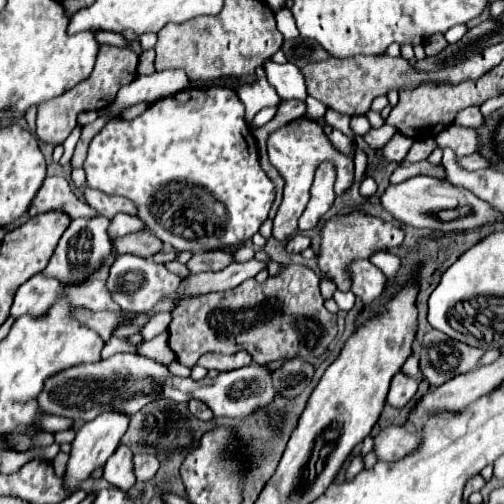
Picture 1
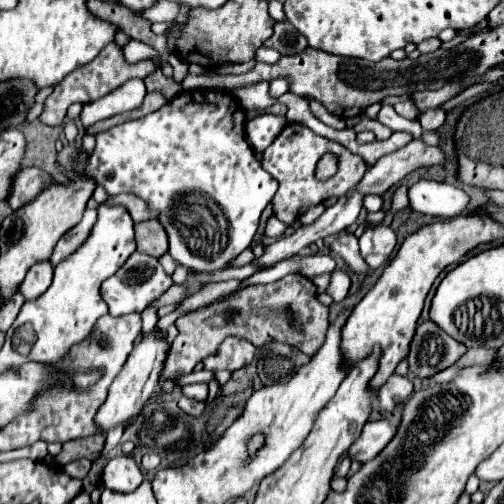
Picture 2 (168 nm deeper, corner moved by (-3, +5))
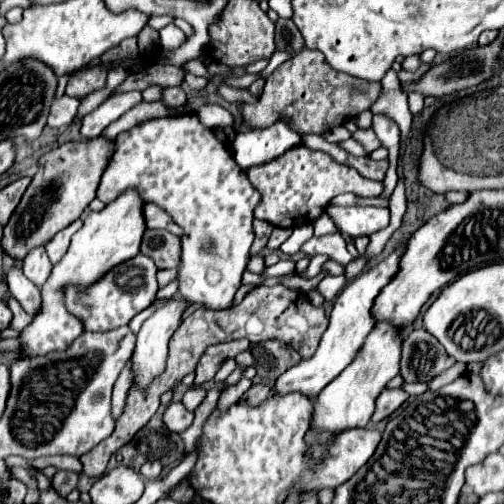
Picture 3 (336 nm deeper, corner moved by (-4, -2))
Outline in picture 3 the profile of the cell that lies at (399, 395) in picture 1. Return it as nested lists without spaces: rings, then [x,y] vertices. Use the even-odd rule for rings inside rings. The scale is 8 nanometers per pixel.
[[[384,389],[380,393],[380,397],[376,399],[376,411],[372,415],[372,423],[378,423],[378,421],[390,417],[406,399],[408,399],[408,395],[402,389]]]

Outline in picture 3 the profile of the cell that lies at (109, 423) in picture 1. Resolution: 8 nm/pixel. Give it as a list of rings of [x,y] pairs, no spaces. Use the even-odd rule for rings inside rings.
[[[174,297],[170,299],[166,305],[158,307],[140,327],[140,331],[136,333],[136,349],[132,355],[132,363],[134,363],[134,383],[146,387],[146,383],[150,383],[150,379],[154,379],[156,375],[160,375],[164,371],[166,365],[166,355],[168,355],[168,341],[174,335],[174,331],[178,329],[178,325],[182,323],[182,315],[184,311],[190,307],[190,301],[182,299],[182,297]]]

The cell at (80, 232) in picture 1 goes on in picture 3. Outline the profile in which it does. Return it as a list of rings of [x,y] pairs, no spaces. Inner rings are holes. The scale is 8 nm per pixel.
[[[78,219],[78,221],[70,223],[66,229],[58,231],[58,233],[44,245],[44,247],[46,247],[46,253],[48,253],[48,257],[50,257],[52,263],[58,263],[58,261],[66,255],[68,245],[70,245],[70,239],[72,239],[72,235],[74,235],[80,227],[82,227],[82,221]]]

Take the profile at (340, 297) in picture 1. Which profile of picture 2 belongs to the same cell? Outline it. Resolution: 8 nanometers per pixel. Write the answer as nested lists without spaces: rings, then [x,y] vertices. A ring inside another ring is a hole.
[[[335,270],[333,274],[331,274],[331,284],[329,284],[329,288],[327,288],[327,294],[335,300],[335,302],[341,302],[345,296],[347,296],[347,292],[349,292],[349,276],[347,276],[347,272],[339,272],[339,270]]]

